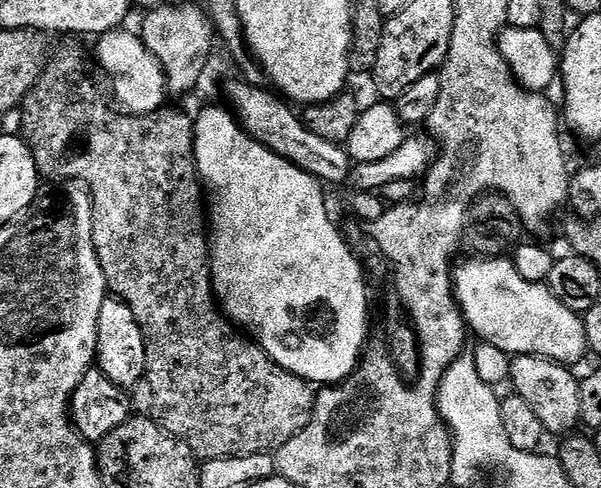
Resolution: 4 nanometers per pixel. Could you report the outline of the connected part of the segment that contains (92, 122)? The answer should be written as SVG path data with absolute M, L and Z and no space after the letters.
M68 44L51 53L50 59L44 65L44 72L35 88L24 98L24 132L22 139L36 160L36 169L41 177L48 182L79 182L92 195L94 206L94 250L98 262L102 266L102 274L106 274L108 291L117 300L121 300L130 310L134 310L134 318L138 318L138 326L146 342L146 378L154 390L152 412L154 419L168 435L180 440L196 457L197 461L217 460L218 458L234 458L246 454L276 453L282 445L290 442L294 434L298 434L310 422L312 407L316 404L313 385L293 372L278 366L260 347L255 339L249 338L243 331L237 330L227 316L218 307L217 297L212 290L212 258L210 255L210 225L206 219L206 193L196 172L196 155L194 154L194 134L196 126L193 117L184 112L168 112L161 110L145 116L129 116L128 113L117 110L111 103L95 100L90 93L84 92L80 83L84 76L84 52L74 45Z

